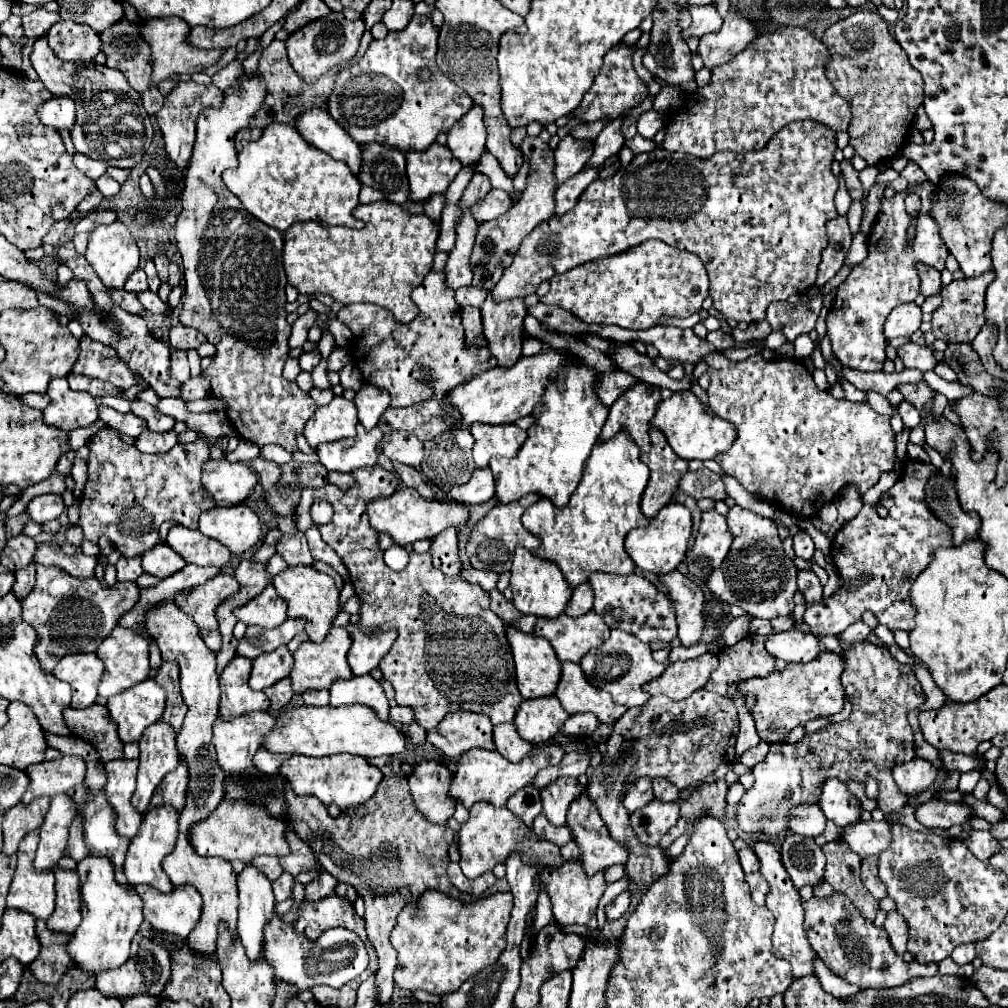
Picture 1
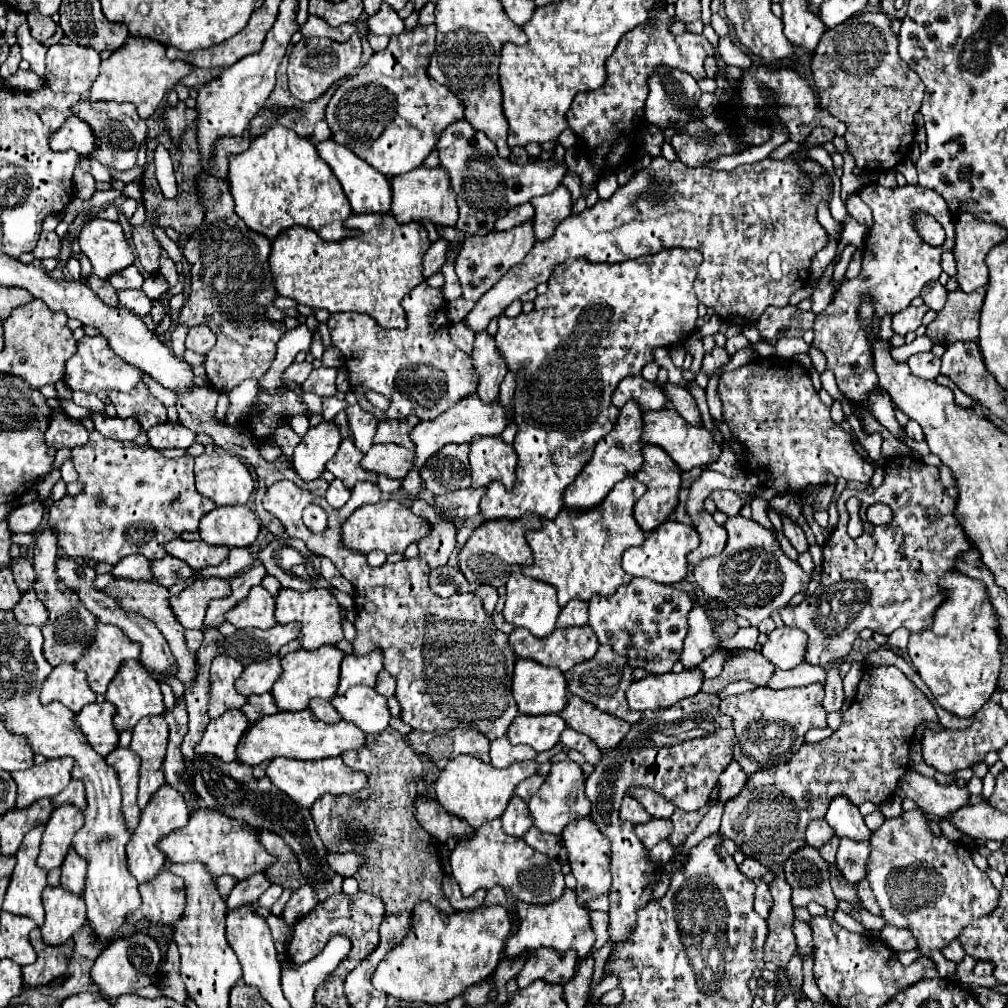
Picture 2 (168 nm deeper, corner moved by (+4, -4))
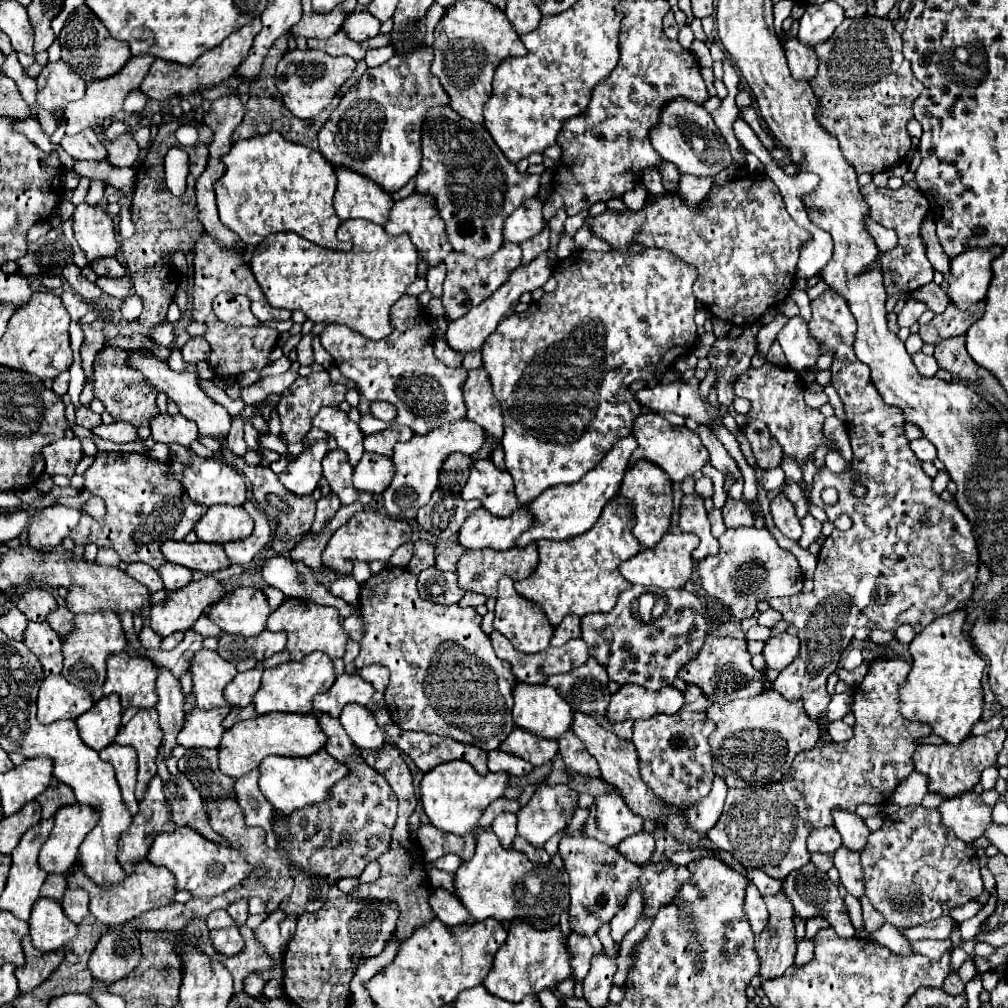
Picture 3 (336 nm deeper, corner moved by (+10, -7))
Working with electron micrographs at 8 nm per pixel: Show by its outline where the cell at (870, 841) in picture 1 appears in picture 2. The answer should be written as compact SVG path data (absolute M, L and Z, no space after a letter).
M841 838L839 850L837 850L837 866L843 872L843 878L849 884L859 884L865 878L865 864L869 856L869 842L857 842Z

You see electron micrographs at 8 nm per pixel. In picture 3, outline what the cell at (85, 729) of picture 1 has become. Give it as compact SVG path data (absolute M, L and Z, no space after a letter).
M105 695L97 701L89 713L75 719L79 735L95 751L105 749L113 743L117 731L121 729L121 703L117 695Z

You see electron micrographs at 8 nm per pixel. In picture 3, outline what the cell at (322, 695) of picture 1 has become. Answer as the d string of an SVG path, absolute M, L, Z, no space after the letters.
M321 713L319 727L329 737L325 745L327 753L341 763L347 763L351 767L351 775L333 787L329 801L293 811L285 817L285 821L275 821L273 831L291 863L327 877L333 885L345 877L359 877L369 861L375 861L387 851L397 817L397 797L377 771L361 763L355 745L337 717Z

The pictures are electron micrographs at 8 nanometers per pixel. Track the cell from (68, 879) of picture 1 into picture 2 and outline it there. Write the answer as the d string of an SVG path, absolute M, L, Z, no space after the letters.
M57 888L43 890L43 908L45 908L45 924L41 928L45 944L59 946L69 940L85 922L85 904L83 898Z

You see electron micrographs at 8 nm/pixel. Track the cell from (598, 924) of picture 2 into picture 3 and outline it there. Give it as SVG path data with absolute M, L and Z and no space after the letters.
M575 931L569 935L567 939L567 947L573 955L571 963L573 963L573 973L575 973L575 979L581 981L587 971L589 971L589 965L591 965L591 957L595 953L601 953L603 951L603 945L599 941L597 935L591 935L591 937L585 937L585 935L577 935Z

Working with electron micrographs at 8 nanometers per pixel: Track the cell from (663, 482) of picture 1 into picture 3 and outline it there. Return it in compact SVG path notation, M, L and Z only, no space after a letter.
M635 463L625 473L623 485L619 489L619 495L627 497L635 505L635 527L633 535L639 539L643 547L653 547L661 537L669 531L671 523L671 511L673 511L673 497L671 497L671 479L665 479L665 471L661 467L653 467L653 463Z

